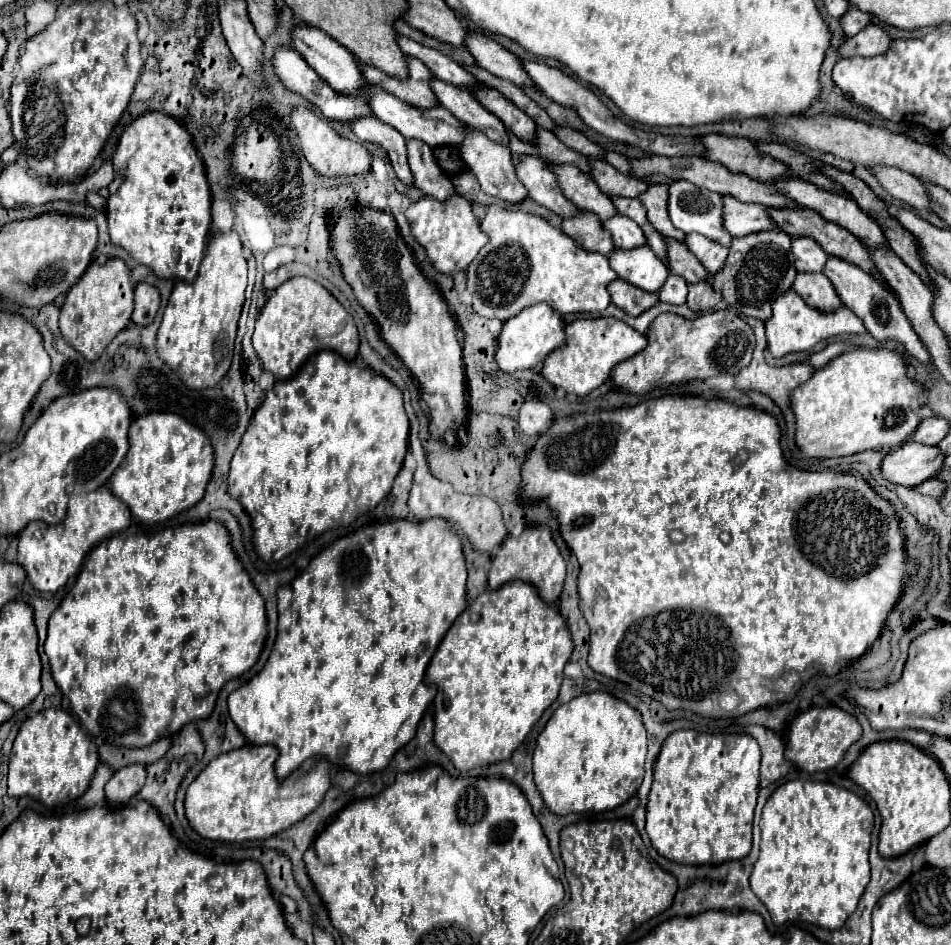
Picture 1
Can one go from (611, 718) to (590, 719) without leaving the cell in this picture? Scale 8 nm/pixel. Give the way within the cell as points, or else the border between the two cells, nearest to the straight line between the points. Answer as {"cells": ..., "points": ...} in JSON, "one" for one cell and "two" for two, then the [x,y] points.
{"cells":"one","points":[[608,714]]}

